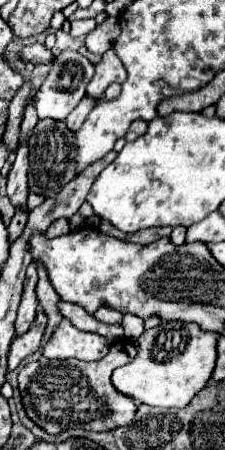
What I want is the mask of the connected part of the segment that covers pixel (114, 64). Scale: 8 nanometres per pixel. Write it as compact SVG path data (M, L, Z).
M115 48L107 50L103 54L103 60L95 68L97 68L95 76L93 76L93 80L89 82L89 88L87 88L87 94L95 96L95 98L101 98L103 92L105 92L105 88L111 82L123 84L125 78L127 78L127 70L125 70L123 62L119 60L119 56L115 54Z

